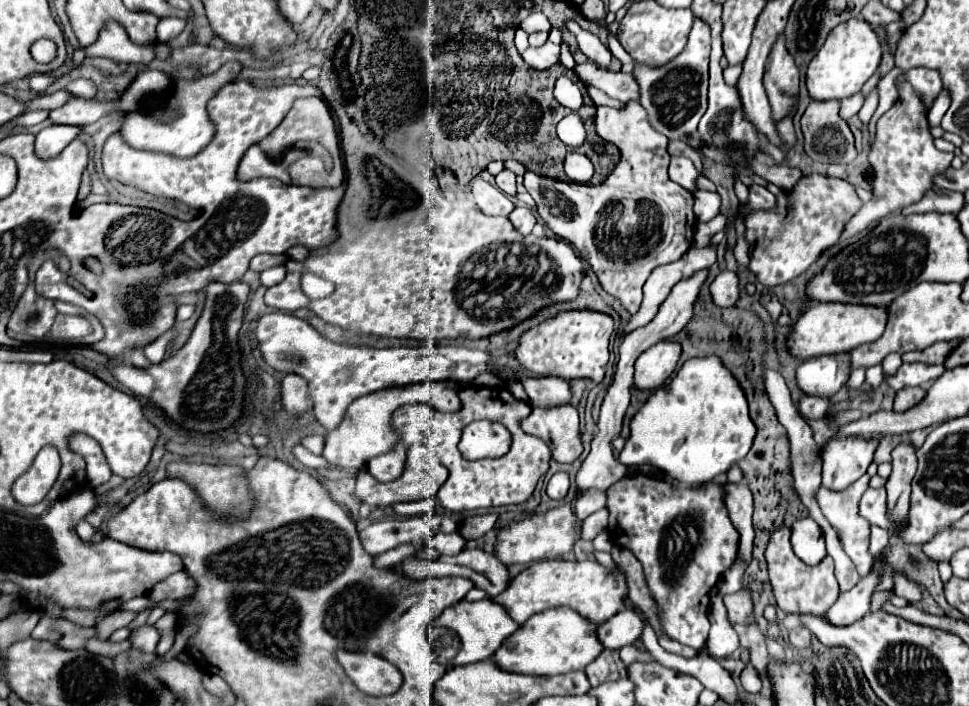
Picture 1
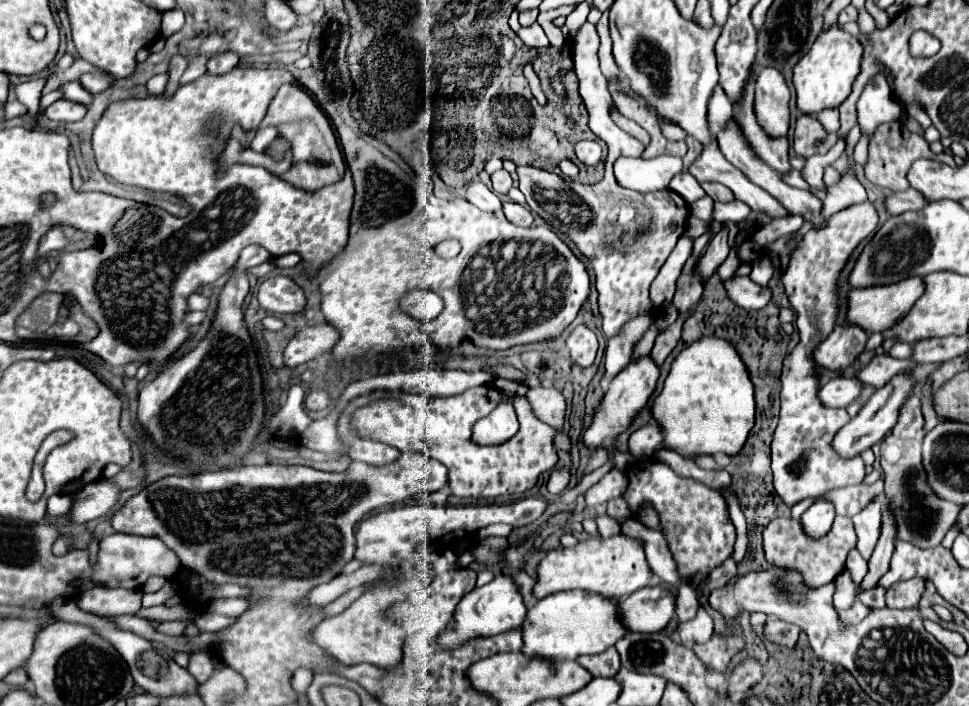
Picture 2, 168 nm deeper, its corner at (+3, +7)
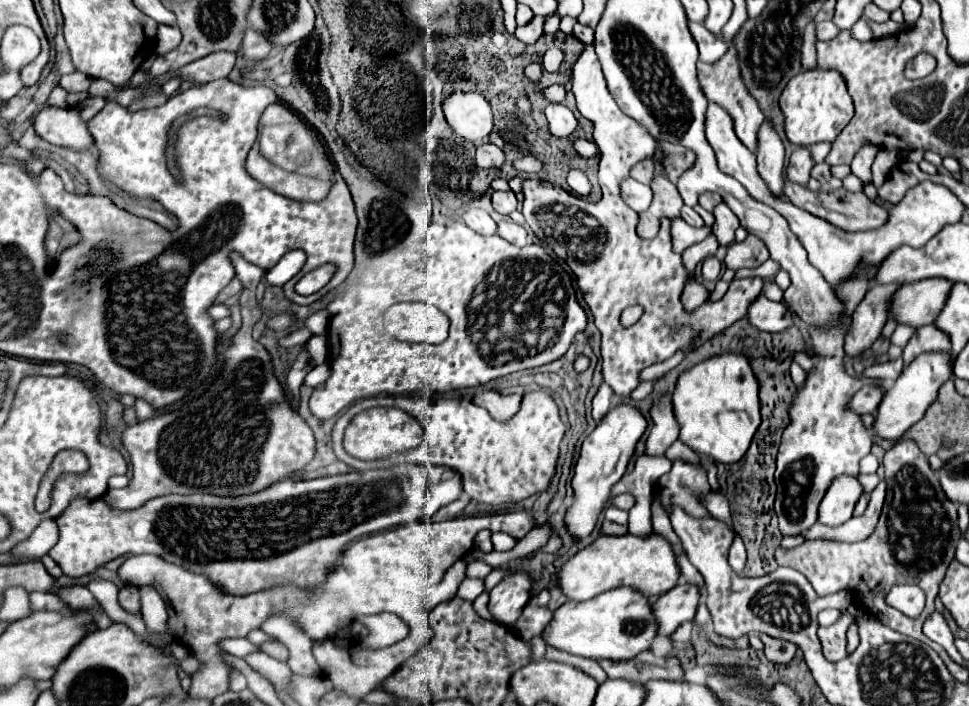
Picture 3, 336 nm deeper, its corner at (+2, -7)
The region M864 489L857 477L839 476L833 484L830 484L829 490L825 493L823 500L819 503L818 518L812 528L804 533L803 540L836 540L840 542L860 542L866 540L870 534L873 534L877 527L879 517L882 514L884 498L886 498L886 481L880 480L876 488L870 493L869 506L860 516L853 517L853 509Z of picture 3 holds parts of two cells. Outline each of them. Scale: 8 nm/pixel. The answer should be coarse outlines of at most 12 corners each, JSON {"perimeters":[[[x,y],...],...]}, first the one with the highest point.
{"perimeters":[[[839,476],[819,503],[818,523],[831,528],[853,517],[864,489]],[[886,481],[870,493],[860,516],[837,527],[816,523],[803,540],[860,542],[873,534],[886,498]]]}

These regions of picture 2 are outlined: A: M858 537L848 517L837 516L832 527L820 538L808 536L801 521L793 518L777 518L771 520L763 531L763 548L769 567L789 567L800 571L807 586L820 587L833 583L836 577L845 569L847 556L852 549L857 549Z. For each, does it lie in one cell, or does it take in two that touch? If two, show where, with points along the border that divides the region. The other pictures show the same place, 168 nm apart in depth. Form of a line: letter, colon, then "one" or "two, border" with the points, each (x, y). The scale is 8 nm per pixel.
A: one

